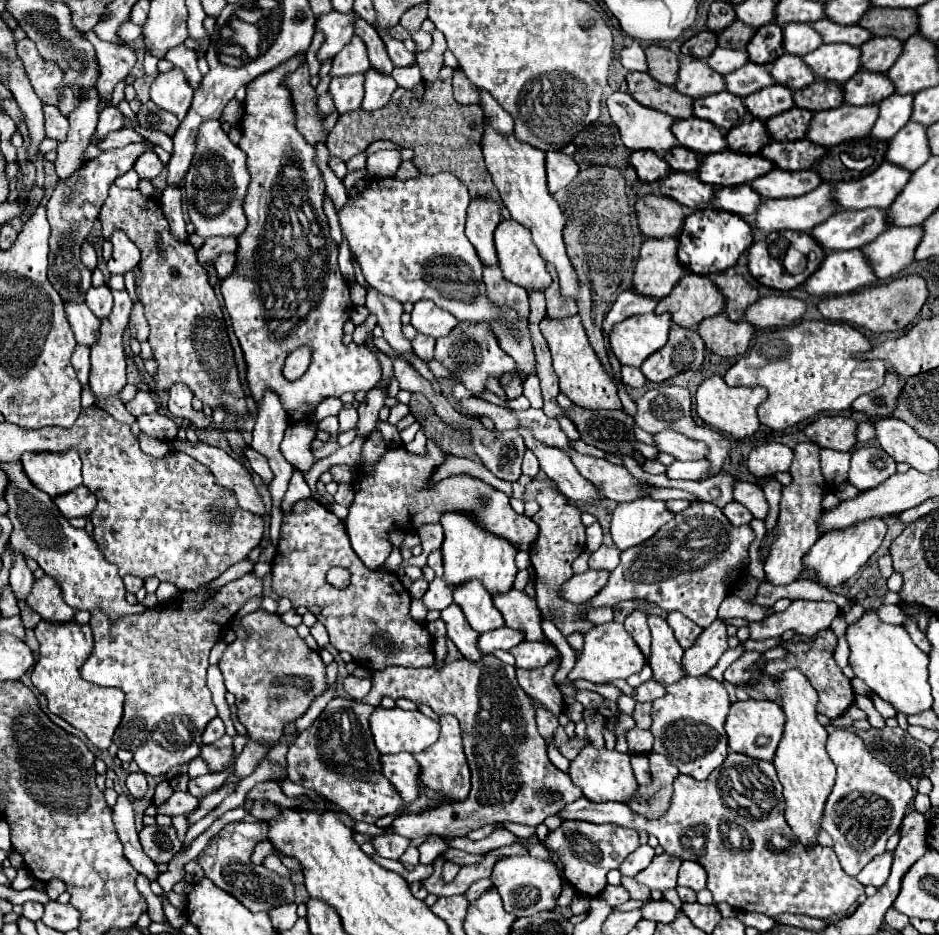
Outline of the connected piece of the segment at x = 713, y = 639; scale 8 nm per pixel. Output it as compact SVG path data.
M715 620L709 628L703 630L703 634L697 638L697 642L685 650L683 656L683 668L687 676L703 676L707 674L719 660L719 656L727 650L727 632L725 622Z

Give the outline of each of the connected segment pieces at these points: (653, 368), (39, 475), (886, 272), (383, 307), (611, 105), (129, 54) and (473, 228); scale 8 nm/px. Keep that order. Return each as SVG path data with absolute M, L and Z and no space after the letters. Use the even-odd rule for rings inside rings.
M673 324L667 344L641 364L641 372L649 382L659 384L685 370L697 370L703 364L703 354L705 344L695 328L679 328Z
M69 448L69 452L25 452L21 462L29 480L51 498L71 492L83 482L75 448Z
M919 226L887 228L883 236L875 238L871 244L865 244L861 252L867 262L873 264L871 270L875 272L875 276L887 280L913 262L915 246L921 242L921 236L923 230Z
M367 288L367 308L371 314L375 314L379 326L383 328L383 338L391 344L393 350L397 352L407 352L411 350L411 342L401 334L401 314L403 314L403 304L397 300L391 300L389 296L383 296L379 290Z
M613 92L607 98L607 108L609 108L609 114L611 114L613 124L619 128L621 142L631 152L637 152L637 150L653 150L655 154L661 156L663 152L667 152L667 150L671 150L671 148L677 146L677 140L671 134L671 124L673 124L675 118L665 116L659 110L651 110L651 108L641 106L637 100L633 100L631 94L627 94L627 92Z
M93 32L84 33L83 36L89 40L89 42L95 46L95 50L97 50L97 62L99 62L99 66L101 66L101 76L99 76L99 80L97 80L97 90L99 90L99 94L103 94L105 100L109 102L115 84L117 84L119 80L123 80L123 78L133 70L135 60L137 60L137 58L135 58L135 50L133 50L131 46L125 46L125 44L107 44L107 42L99 40Z
M473 198L467 210L467 228L465 234L475 246L481 262L485 266L497 264L497 252L493 244L493 232L501 222L499 204L487 198Z

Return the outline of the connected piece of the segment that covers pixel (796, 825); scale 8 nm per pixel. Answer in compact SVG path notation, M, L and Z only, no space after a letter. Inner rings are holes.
M799 670L785 672L783 678L771 680L769 676L761 676L751 688L767 694L769 698L781 698L783 710L785 710L785 732L783 740L775 752L775 770L779 776L779 782L783 784L783 798L785 798L785 820L799 838L799 842L805 848L817 846L817 832L821 830L821 816L823 816L823 804L827 796L831 794L831 788L835 784L836 767L829 754L825 752L825 740L827 730L817 722L817 692L811 684L807 684L807 678L799 674Z

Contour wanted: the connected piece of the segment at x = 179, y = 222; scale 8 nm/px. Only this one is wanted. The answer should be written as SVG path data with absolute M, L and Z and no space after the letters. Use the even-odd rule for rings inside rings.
M171 184L165 188L163 196L161 196L161 208L169 220L171 232L179 238L179 240L187 240L185 234L185 220L181 214L181 190L179 188L171 188Z

